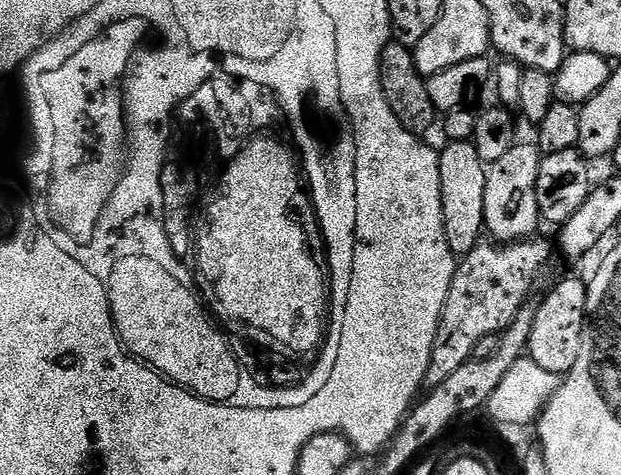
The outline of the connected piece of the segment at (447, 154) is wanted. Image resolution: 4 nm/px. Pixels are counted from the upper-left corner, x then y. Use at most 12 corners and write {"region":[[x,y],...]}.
{"region":[[474,140],[438,150],[445,239],[462,259],[485,233],[487,166]]}

